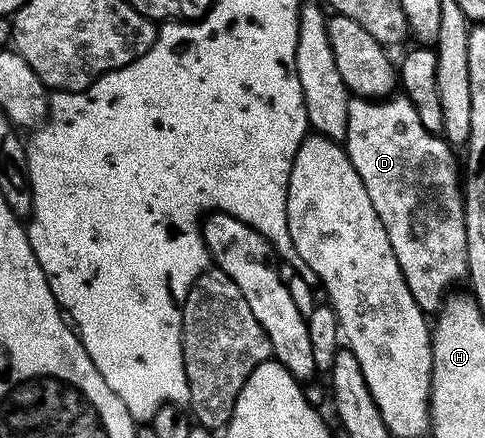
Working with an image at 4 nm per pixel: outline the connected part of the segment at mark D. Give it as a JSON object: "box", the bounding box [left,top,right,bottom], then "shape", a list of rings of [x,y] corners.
{"box":[344,93,467,313],"shape":[[[398,93],[393,97],[387,97],[378,102],[372,99],[363,99],[361,102],[351,101],[348,105],[348,129],[346,130],[344,146],[348,157],[352,161],[352,169],[356,169],[356,173],[360,173],[360,181],[364,181],[364,189],[368,189],[368,198],[372,201],[372,209],[376,209],[380,221],[388,233],[388,241],[396,253],[396,261],[404,273],[406,284],[412,293],[412,297],[416,301],[416,305],[420,305],[422,311],[434,313],[443,306],[444,300],[451,290],[449,287],[452,286],[458,278],[463,278],[463,276],[467,274],[465,205],[463,203],[463,184],[460,182],[459,164],[457,167],[450,159],[426,159],[426,139],[428,139],[428,133],[424,129],[424,125],[420,125],[420,117],[416,117],[416,109],[412,105],[412,101],[406,98],[405,94]]]}

